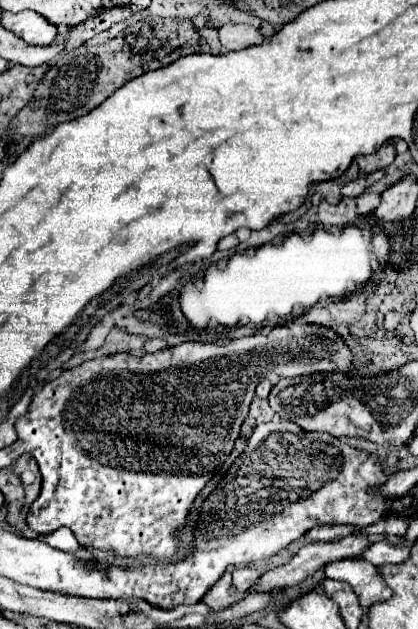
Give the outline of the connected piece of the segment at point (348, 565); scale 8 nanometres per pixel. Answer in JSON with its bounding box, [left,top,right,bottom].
[324,559,392,611]

